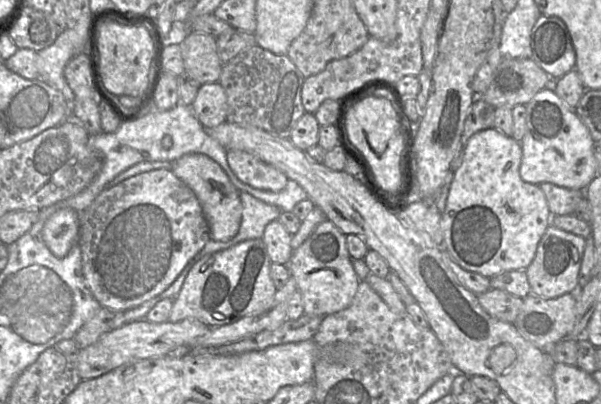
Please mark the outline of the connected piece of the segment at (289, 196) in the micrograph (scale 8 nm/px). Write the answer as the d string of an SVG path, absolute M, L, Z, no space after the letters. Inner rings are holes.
M233 174L231 175L231 181L240 190L240 192L247 193L267 204L274 205L282 212L292 212L294 206L298 202L308 199L305 190L297 182L290 179L284 189L278 192L253 188L238 180Z

